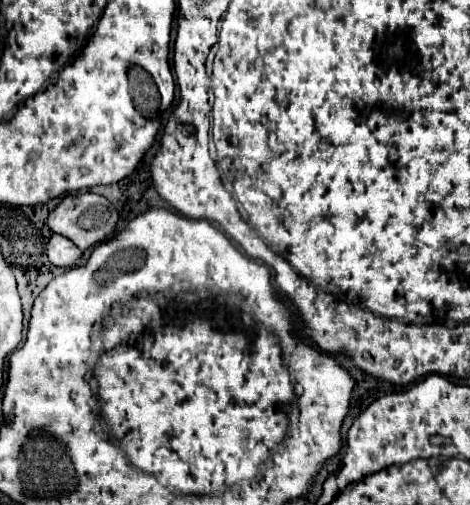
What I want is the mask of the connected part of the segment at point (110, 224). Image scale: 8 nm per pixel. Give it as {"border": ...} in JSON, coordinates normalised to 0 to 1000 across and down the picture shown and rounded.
{"border":[[[168,376],[140,386],[128,406],[106,422],[102,430],[102,450],[111,453],[111,461],[128,461],[136,469],[145,469],[149,477],[157,477],[174,497],[204,489],[209,481],[234,473],[247,461],[247,442],[255,434],[251,414],[217,386],[200,386],[187,376]]]}

